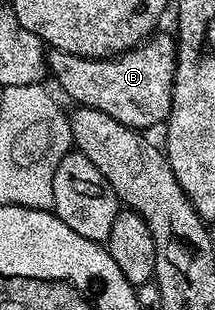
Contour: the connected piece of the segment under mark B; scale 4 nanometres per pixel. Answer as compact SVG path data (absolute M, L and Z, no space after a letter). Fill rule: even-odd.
M156 31L140 45L115 57L82 57L51 49L47 54L47 71L50 80L55 80L63 88L64 95L75 100L76 106L105 111L109 119L117 119L117 123L125 123L130 129L151 131L147 129L166 122L171 110L176 44L172 34L170 37Z

